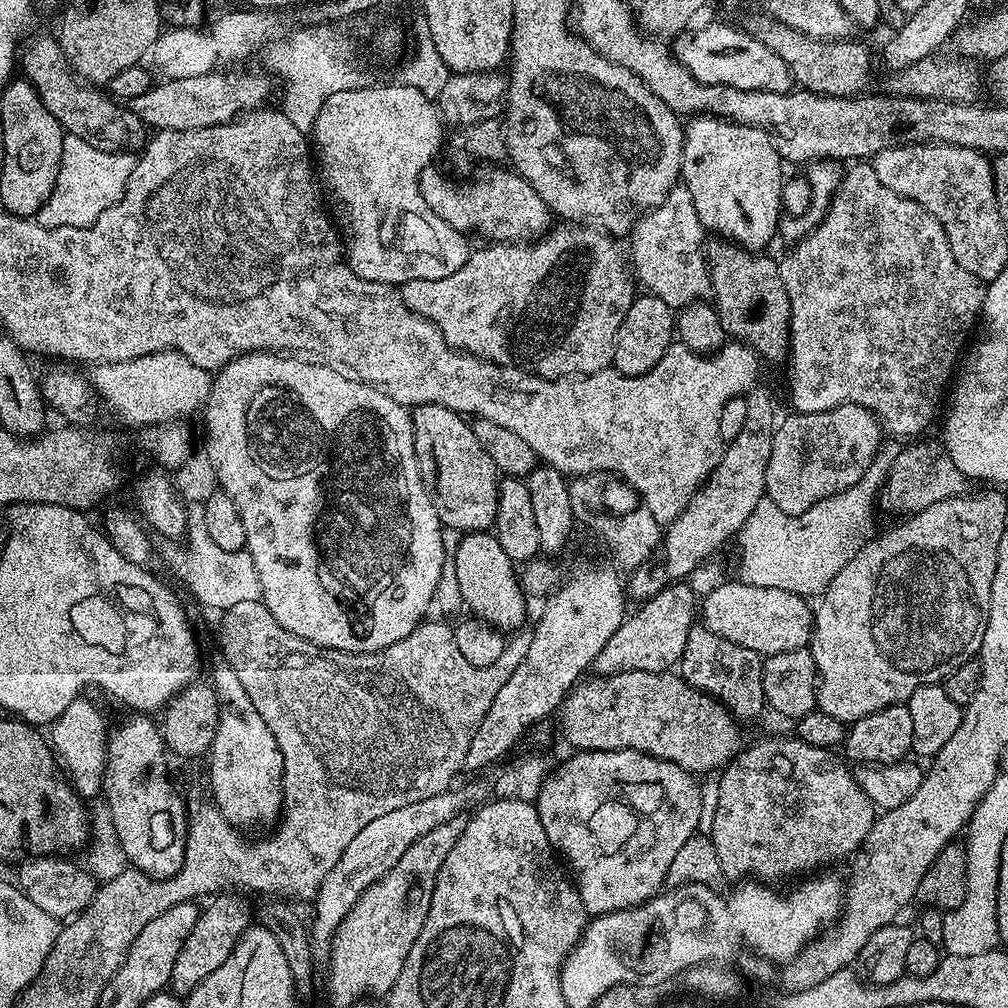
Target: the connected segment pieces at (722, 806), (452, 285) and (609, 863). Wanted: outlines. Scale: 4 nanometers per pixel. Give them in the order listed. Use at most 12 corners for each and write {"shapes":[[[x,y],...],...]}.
{"shapes":[[[747,745],[719,773],[725,877],[847,861],[878,809],[833,749]],[[607,232],[492,242],[404,305],[535,375],[609,367],[634,299]],[[580,750],[535,798],[589,917],[645,904],[700,828],[693,773]]]}

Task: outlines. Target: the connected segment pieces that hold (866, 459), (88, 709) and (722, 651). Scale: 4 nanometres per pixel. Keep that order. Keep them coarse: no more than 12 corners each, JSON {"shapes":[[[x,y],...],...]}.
{"shapes":[[[876,413],[777,423],[764,491],[797,516],[864,477]],[[87,698],[50,726],[81,798],[101,795],[109,725]],[[702,622],[678,674],[737,721],[765,711],[764,660]]]}

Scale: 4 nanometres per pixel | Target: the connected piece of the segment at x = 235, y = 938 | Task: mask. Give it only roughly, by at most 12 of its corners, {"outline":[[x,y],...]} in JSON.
{"outline":[[216,894],[174,962],[187,998],[253,923],[243,895]]}

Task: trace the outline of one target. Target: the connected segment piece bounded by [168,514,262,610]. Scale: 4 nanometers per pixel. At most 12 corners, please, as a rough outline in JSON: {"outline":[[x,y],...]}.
{"outline":[[203,515],[168,564],[208,608],[262,597],[248,551],[222,550]]}

